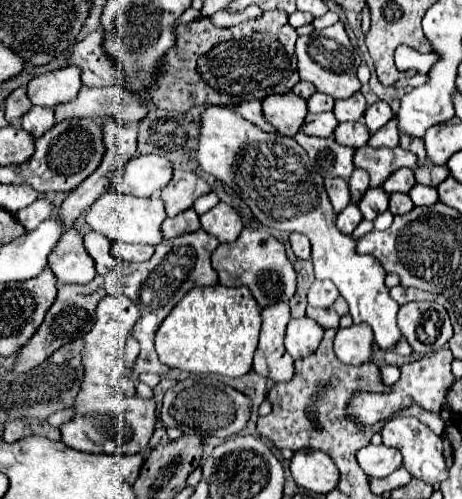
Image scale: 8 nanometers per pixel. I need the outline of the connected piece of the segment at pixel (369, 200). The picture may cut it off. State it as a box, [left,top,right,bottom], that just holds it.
[357,189,389,221]

